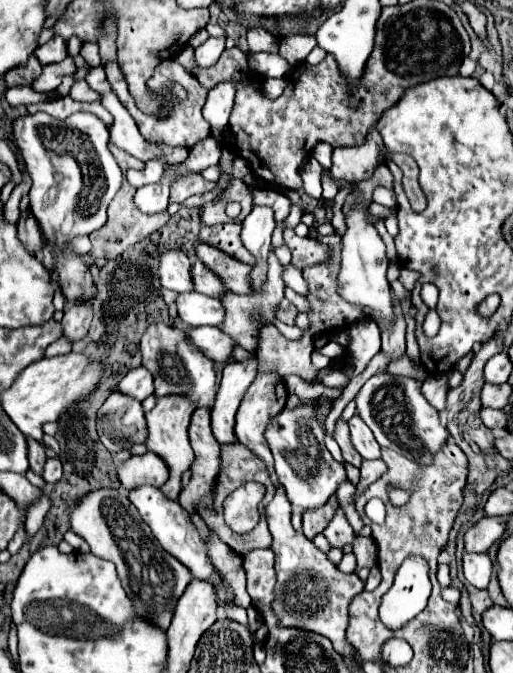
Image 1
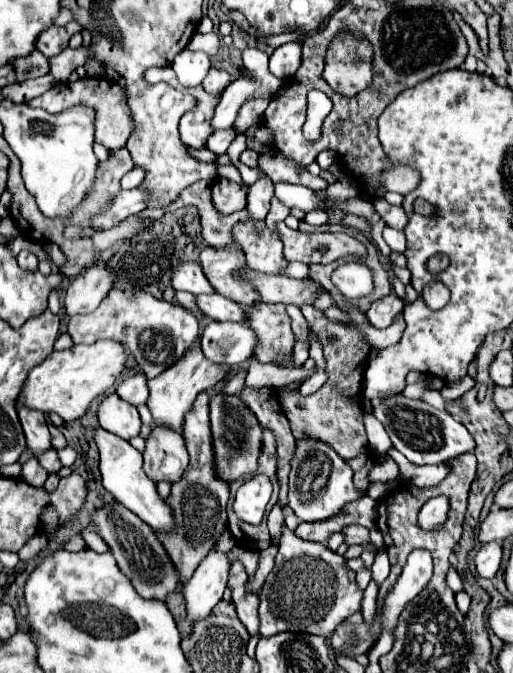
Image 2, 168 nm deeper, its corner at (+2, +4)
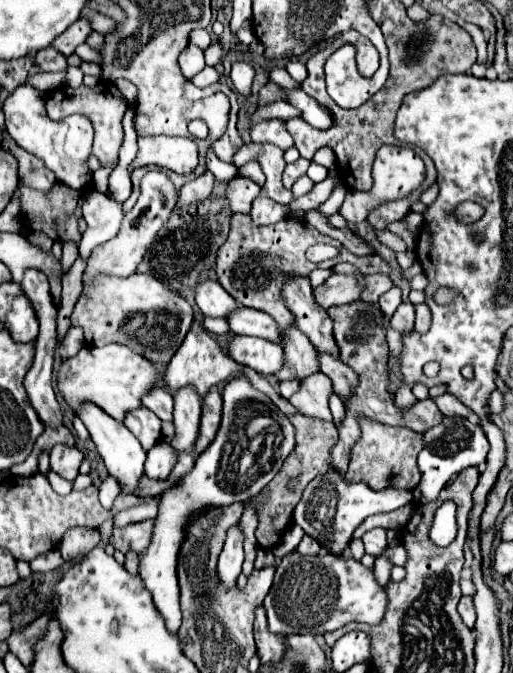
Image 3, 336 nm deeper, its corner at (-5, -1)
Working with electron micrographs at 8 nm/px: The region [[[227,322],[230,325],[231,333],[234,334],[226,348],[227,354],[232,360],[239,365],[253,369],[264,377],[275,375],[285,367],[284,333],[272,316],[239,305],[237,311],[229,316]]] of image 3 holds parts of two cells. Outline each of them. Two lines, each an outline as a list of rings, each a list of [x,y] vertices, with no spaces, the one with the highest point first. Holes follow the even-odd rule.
[[[239,305],[227,322],[234,335],[252,336],[273,344],[284,343],[283,330],[272,316],[264,312]]]
[[[234,335],[226,351],[236,363],[253,369],[264,377],[275,375],[285,367],[283,345],[273,344],[264,339]]]

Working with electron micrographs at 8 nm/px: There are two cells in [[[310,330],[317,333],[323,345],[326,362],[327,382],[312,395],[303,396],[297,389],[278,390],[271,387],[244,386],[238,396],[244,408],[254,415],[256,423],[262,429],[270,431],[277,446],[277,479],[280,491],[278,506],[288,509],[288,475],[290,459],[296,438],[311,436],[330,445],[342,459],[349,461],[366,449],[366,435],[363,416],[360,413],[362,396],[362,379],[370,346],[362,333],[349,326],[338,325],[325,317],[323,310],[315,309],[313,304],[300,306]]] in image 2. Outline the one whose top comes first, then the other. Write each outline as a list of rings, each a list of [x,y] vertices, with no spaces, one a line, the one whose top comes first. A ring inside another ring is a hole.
[[[305,303],[300,308],[310,330],[317,333],[323,345],[327,382],[308,396],[303,396],[298,388],[280,390],[280,405],[295,438],[315,437],[330,445],[342,459],[349,461],[366,449],[366,431],[360,404],[363,400],[363,373],[369,362],[370,346],[362,333],[349,326],[331,322],[323,310],[315,309],[313,304]]]
[[[244,386],[238,396],[244,408],[254,415],[256,423],[262,429],[270,431],[275,438],[277,446],[277,479],[280,491],[278,506],[288,509],[288,475],[290,472],[290,459],[296,438],[291,432],[287,418],[280,405],[280,392],[271,387]]]

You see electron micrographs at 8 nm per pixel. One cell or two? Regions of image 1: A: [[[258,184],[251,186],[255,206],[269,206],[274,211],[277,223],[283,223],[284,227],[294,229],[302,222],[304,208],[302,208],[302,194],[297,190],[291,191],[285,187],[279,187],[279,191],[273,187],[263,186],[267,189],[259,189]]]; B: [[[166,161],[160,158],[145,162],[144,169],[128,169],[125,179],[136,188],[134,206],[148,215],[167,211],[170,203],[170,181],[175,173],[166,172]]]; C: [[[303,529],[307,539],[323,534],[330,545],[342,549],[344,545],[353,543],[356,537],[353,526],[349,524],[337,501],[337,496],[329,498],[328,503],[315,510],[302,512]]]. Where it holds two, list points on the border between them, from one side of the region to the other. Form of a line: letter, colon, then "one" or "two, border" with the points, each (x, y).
A: two, border (278, 191), (290, 202), (289, 212), (283, 222)
B: two, border (165, 171), (159, 182), (145, 184), (136, 189)
C: two, border (339, 507), (330, 520), (323, 533)

